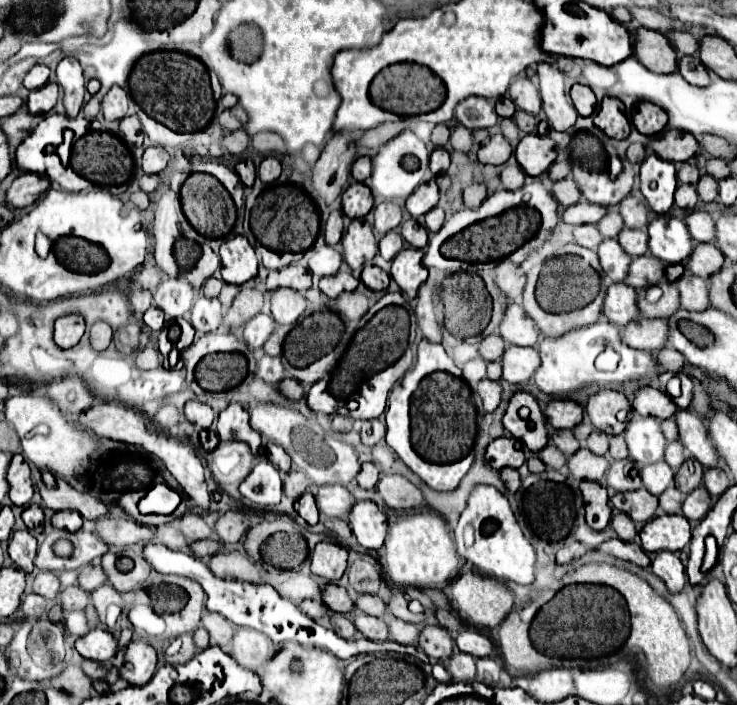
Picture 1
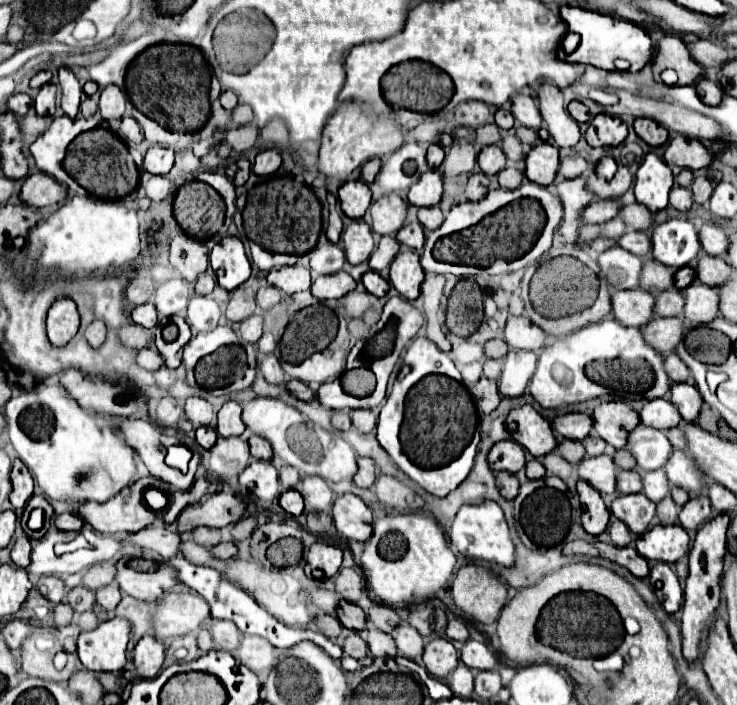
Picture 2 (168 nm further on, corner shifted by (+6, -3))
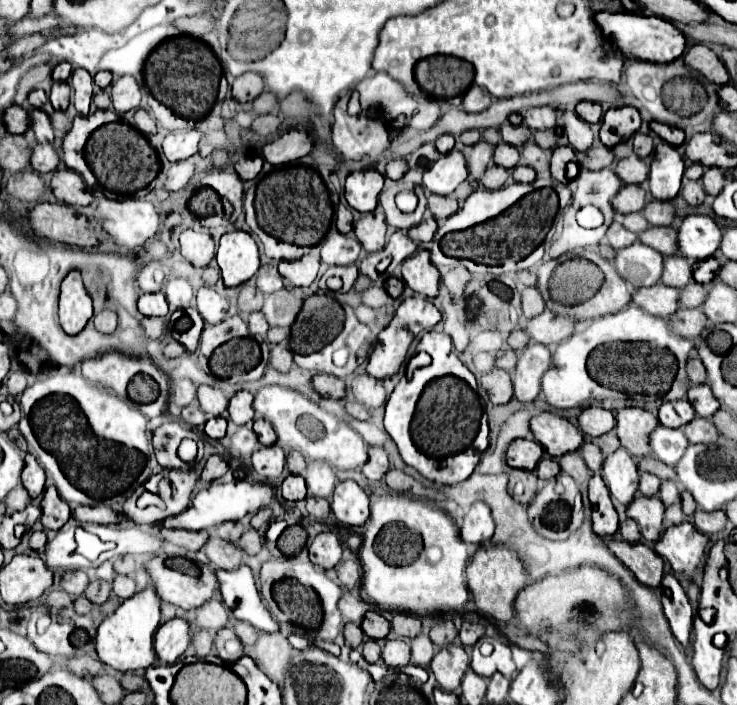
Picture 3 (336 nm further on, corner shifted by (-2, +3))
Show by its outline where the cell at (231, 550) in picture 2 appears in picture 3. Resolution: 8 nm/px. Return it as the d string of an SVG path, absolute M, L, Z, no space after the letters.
M245 532L239 540L239 546L247 552L247 554L257 554L261 550L261 536L257 532Z

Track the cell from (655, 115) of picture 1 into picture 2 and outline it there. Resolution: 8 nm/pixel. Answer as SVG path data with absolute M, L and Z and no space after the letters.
M637 118L635 120L635 132L649 146L661 146L669 138L667 130L661 124L657 124L655 120L651 120L651 118Z

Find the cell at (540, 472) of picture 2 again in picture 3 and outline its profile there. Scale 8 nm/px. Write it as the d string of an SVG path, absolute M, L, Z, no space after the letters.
M541 460L537 466L539 478L553 478L559 474L559 464L555 460Z

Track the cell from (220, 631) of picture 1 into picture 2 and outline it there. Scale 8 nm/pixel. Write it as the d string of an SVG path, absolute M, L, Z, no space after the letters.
M213 620L209 626L209 632L211 632L211 638L213 638L217 650L231 652L231 650L235 650L235 646L239 646L241 632L229 620Z

